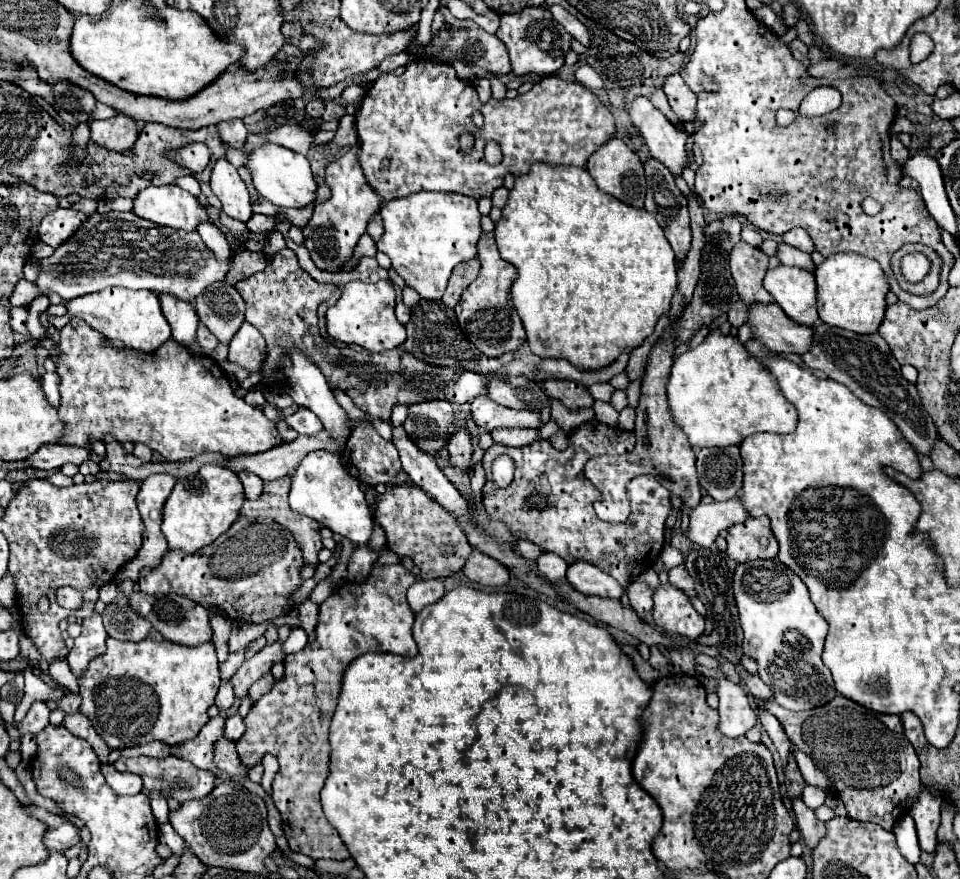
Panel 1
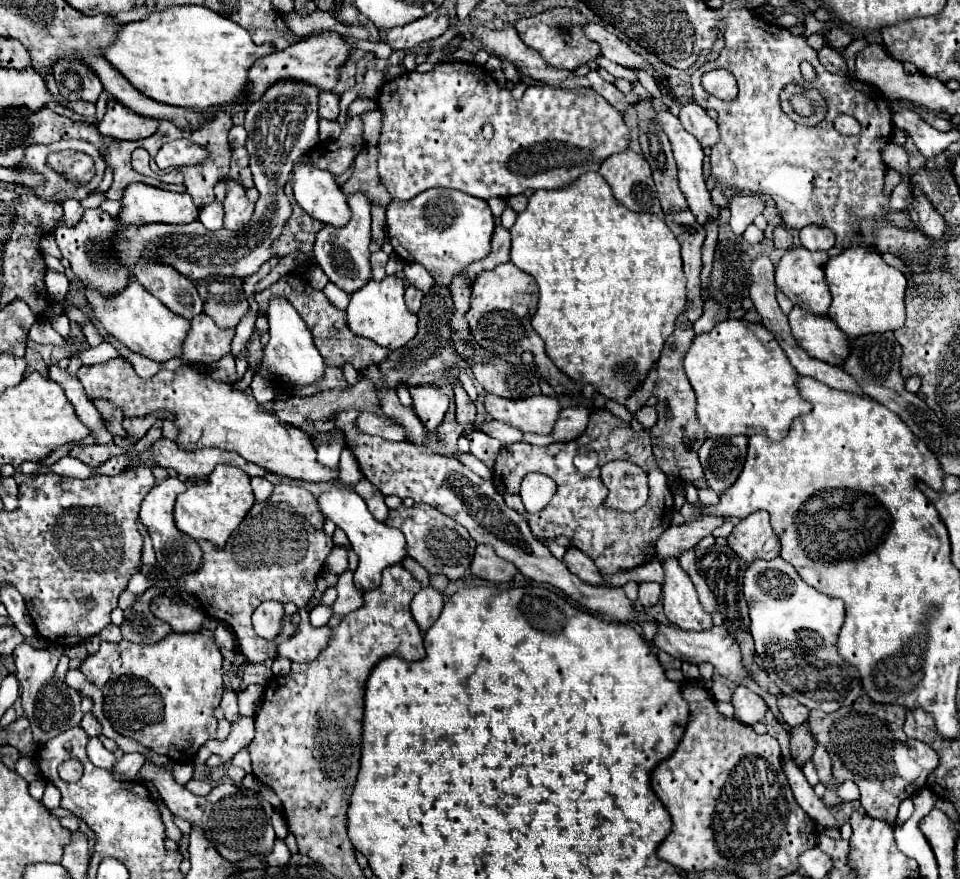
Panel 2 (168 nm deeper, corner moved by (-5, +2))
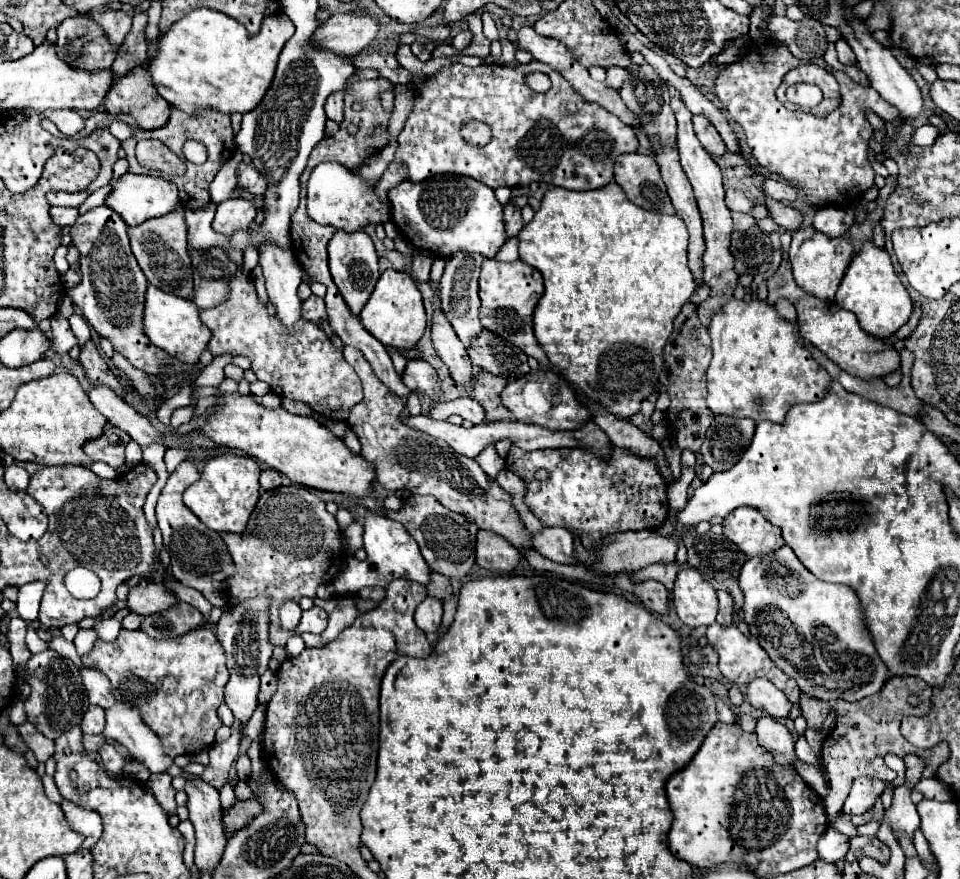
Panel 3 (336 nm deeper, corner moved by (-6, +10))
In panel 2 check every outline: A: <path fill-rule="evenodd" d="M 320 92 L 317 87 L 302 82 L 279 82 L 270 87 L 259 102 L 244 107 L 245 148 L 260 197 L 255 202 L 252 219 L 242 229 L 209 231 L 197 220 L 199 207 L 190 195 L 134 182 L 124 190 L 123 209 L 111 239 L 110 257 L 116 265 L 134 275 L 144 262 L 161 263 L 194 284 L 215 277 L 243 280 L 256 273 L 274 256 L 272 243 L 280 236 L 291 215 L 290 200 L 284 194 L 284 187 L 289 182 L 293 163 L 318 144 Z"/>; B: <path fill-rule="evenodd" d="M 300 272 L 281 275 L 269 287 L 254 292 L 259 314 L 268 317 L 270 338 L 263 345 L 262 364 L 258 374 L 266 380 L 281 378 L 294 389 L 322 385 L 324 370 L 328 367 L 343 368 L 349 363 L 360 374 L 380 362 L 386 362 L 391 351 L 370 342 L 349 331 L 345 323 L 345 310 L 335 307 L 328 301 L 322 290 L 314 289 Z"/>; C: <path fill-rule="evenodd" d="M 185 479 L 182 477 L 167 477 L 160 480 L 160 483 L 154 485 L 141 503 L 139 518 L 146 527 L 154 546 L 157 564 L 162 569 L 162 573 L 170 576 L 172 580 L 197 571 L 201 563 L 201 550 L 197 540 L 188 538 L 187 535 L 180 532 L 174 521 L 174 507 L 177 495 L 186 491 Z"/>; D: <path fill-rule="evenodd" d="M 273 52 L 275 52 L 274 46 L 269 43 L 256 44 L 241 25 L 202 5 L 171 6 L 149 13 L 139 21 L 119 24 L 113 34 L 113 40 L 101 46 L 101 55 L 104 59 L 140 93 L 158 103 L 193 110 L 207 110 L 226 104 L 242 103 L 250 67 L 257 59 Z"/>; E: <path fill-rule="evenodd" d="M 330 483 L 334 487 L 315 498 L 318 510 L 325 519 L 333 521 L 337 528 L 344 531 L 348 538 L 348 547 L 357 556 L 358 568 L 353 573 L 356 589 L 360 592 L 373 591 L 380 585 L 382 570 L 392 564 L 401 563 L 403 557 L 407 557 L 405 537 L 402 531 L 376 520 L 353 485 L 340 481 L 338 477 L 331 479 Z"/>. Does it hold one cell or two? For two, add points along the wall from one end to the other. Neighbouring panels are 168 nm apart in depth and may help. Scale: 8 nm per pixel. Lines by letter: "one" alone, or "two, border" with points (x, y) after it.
A: two, border (196, 220), (186, 223), (127, 223), (121, 220), (118, 221)
B: two, border (266, 314), (268, 303), (276, 296), (283, 297), (307, 326), (313, 344), (326, 365)
C: one
D: one
E: one

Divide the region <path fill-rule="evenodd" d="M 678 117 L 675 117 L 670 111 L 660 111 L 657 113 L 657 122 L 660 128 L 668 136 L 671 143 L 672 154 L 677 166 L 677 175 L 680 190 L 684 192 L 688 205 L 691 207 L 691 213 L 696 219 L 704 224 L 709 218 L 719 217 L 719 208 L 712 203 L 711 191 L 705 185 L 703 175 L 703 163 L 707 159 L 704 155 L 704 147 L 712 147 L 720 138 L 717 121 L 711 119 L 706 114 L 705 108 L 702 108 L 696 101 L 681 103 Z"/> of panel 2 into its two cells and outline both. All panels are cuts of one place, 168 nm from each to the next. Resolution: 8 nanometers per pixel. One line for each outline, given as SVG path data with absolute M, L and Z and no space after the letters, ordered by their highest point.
M696 101L681 104L678 118L682 126L698 139L703 148L714 146L720 138L717 121L711 119L706 114L705 108L702 108Z
M660 111L657 113L657 122L660 128L668 136L671 143L672 154L677 166L677 175L679 180L680 190L684 192L688 205L691 207L691 213L694 214L696 219L704 224L709 218L719 217L719 208L712 203L711 191L705 185L705 177L703 175L703 163L707 159L704 155L702 145L698 139L688 133L687 129L682 126L678 117L675 117L670 111Z

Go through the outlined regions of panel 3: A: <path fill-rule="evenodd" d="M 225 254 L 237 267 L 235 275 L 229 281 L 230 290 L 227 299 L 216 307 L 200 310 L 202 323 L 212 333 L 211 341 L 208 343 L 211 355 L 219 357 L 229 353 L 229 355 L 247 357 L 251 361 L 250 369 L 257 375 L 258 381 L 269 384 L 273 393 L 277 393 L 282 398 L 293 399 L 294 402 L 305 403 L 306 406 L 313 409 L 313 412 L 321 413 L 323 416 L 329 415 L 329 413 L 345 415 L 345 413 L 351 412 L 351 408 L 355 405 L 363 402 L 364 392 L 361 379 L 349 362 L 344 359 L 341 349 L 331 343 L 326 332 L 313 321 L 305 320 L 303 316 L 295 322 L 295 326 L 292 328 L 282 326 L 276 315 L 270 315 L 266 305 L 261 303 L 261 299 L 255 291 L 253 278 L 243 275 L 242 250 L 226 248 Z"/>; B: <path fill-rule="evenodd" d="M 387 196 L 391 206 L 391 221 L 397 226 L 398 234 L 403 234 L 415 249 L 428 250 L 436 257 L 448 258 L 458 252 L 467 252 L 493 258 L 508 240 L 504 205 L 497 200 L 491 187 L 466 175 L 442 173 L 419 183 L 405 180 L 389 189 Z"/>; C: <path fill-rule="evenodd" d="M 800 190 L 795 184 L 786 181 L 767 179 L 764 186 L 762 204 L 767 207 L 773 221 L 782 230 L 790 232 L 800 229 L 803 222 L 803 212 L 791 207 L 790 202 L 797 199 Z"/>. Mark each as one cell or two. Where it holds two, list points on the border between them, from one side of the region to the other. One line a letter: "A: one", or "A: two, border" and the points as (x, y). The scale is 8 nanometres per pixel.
A: one
B: one
C: two, border (763, 195), (765, 194), (788, 203)

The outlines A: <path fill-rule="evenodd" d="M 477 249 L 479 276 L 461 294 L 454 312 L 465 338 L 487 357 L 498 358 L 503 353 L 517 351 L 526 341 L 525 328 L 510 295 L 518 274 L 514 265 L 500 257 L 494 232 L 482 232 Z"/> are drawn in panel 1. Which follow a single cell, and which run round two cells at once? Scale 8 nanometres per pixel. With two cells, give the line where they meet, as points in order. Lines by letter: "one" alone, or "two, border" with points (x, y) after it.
A: one

